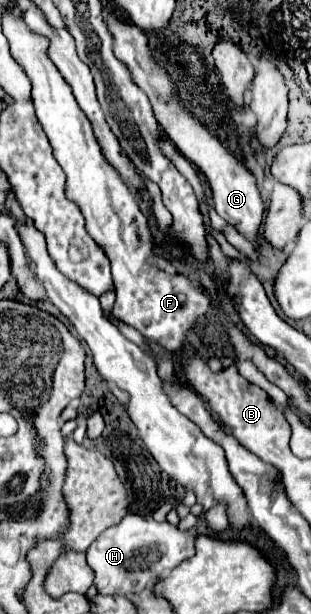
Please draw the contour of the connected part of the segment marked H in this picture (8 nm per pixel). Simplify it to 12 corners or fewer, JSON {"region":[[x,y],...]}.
{"region":[[127,515],[87,549],[95,587],[129,595],[195,553],[197,525]]}

